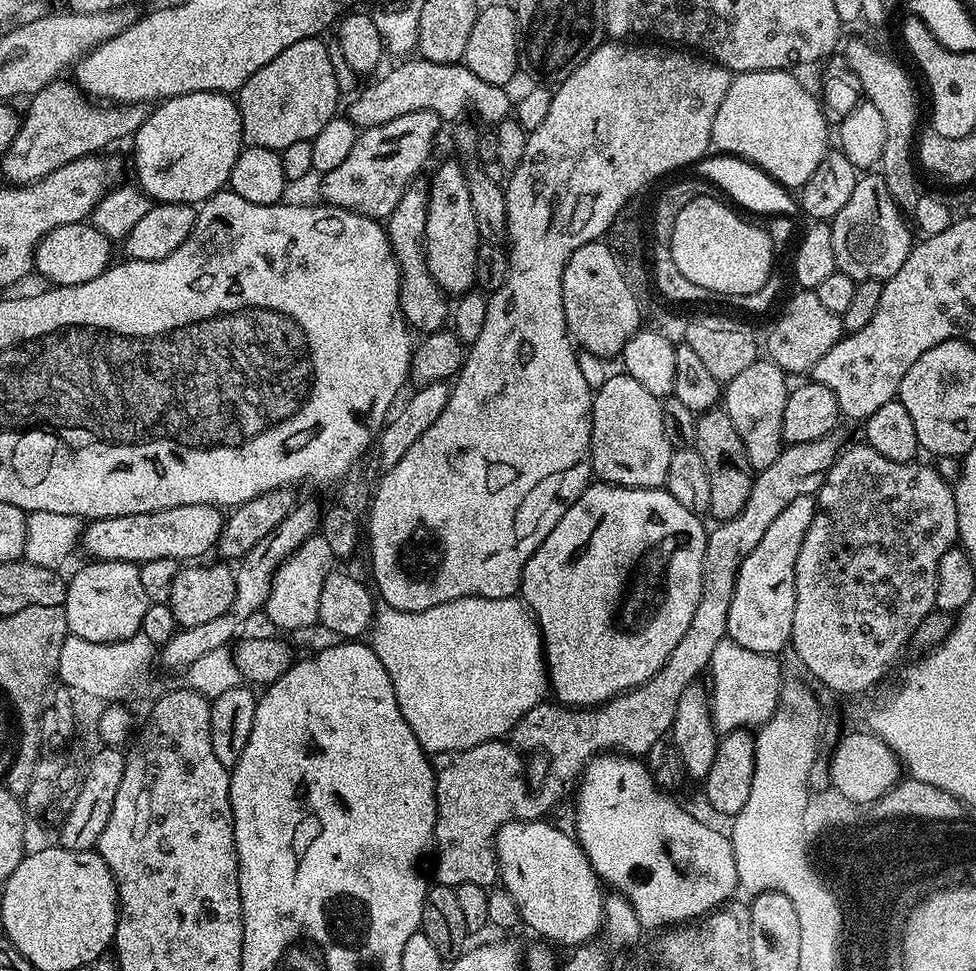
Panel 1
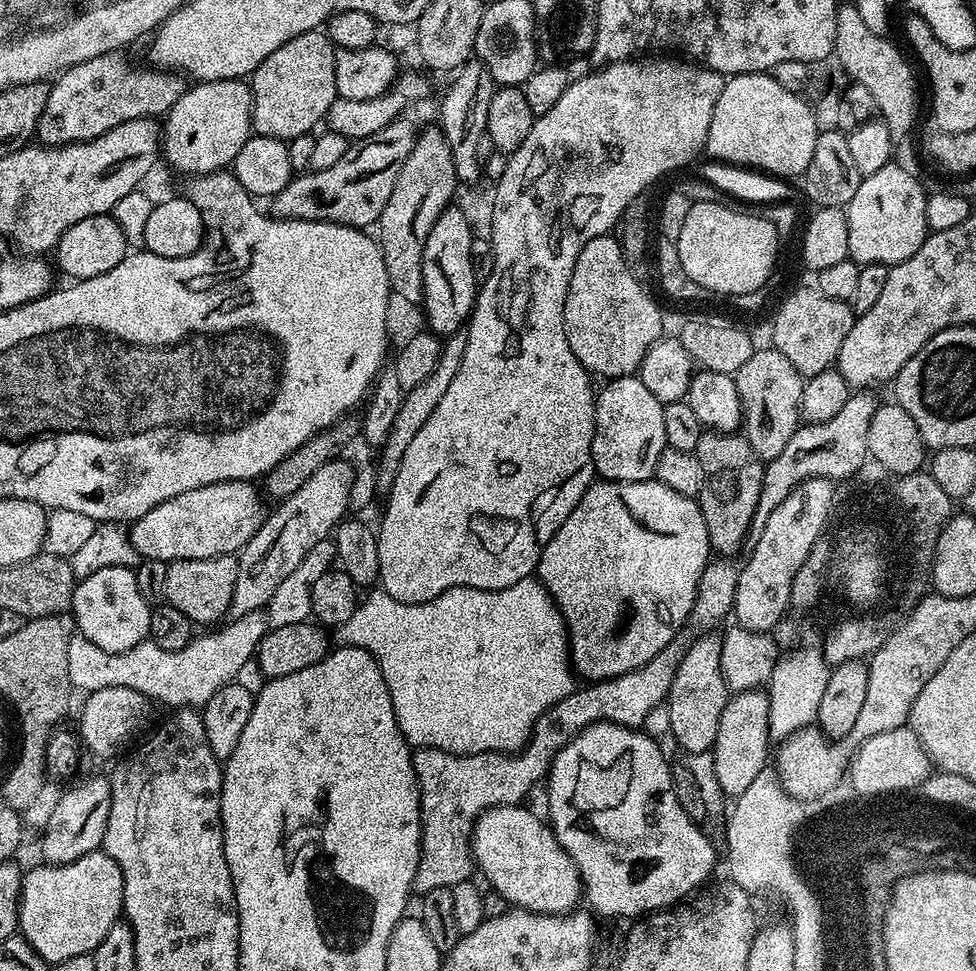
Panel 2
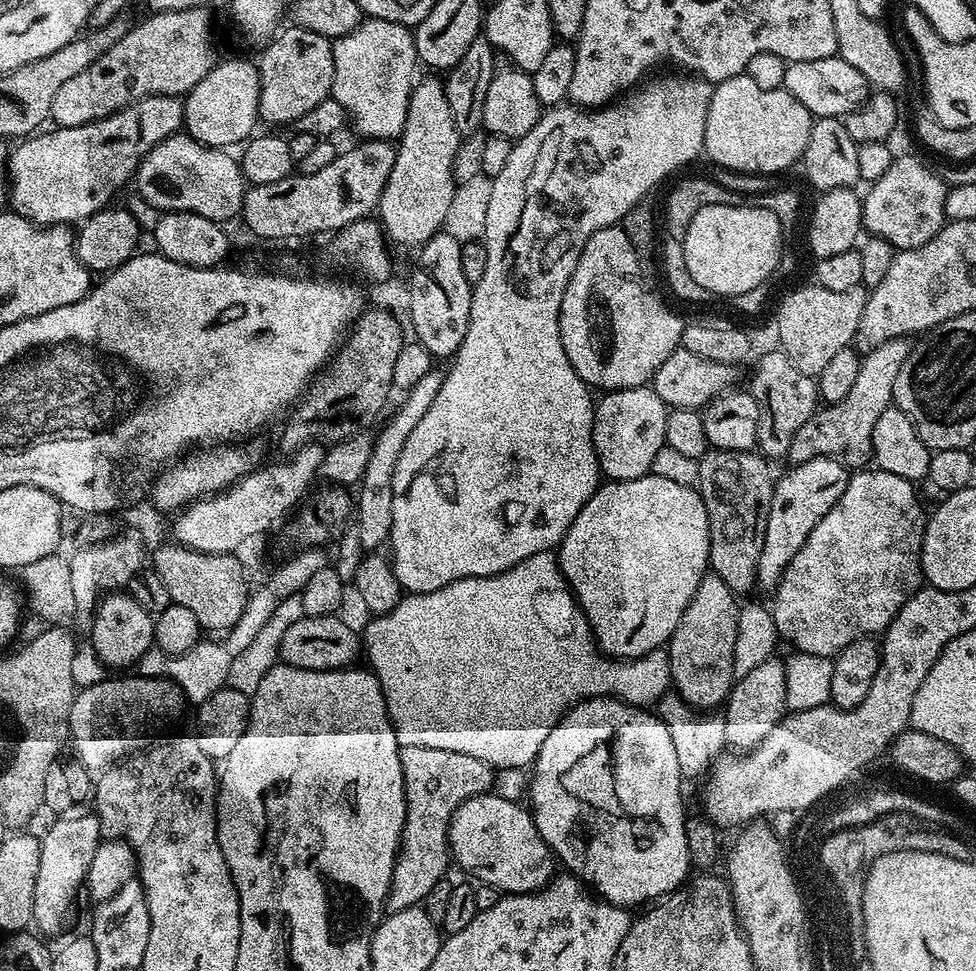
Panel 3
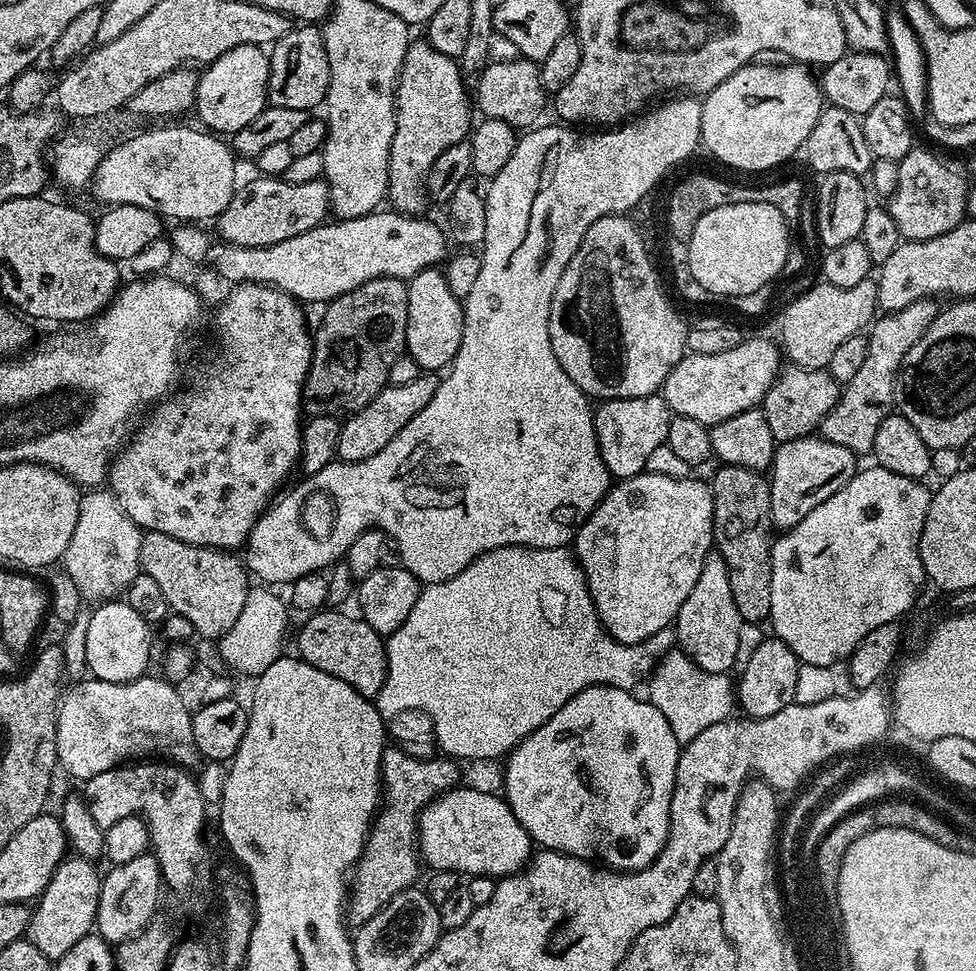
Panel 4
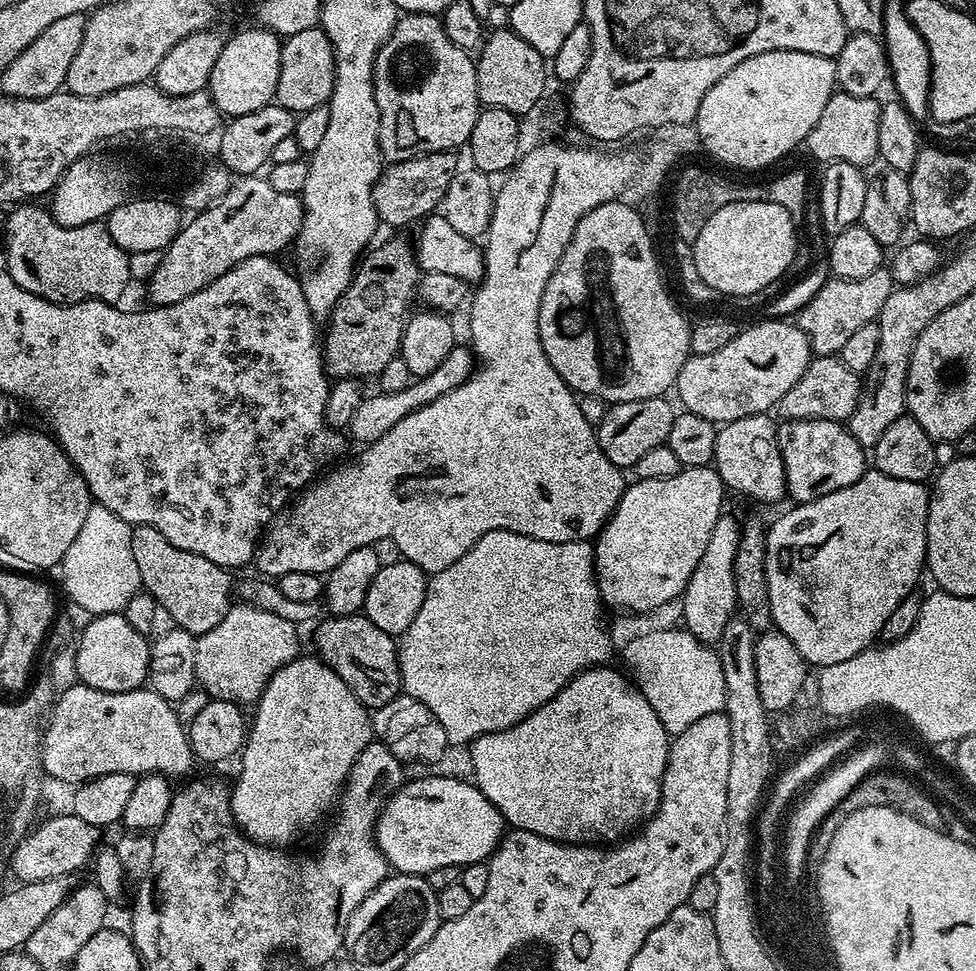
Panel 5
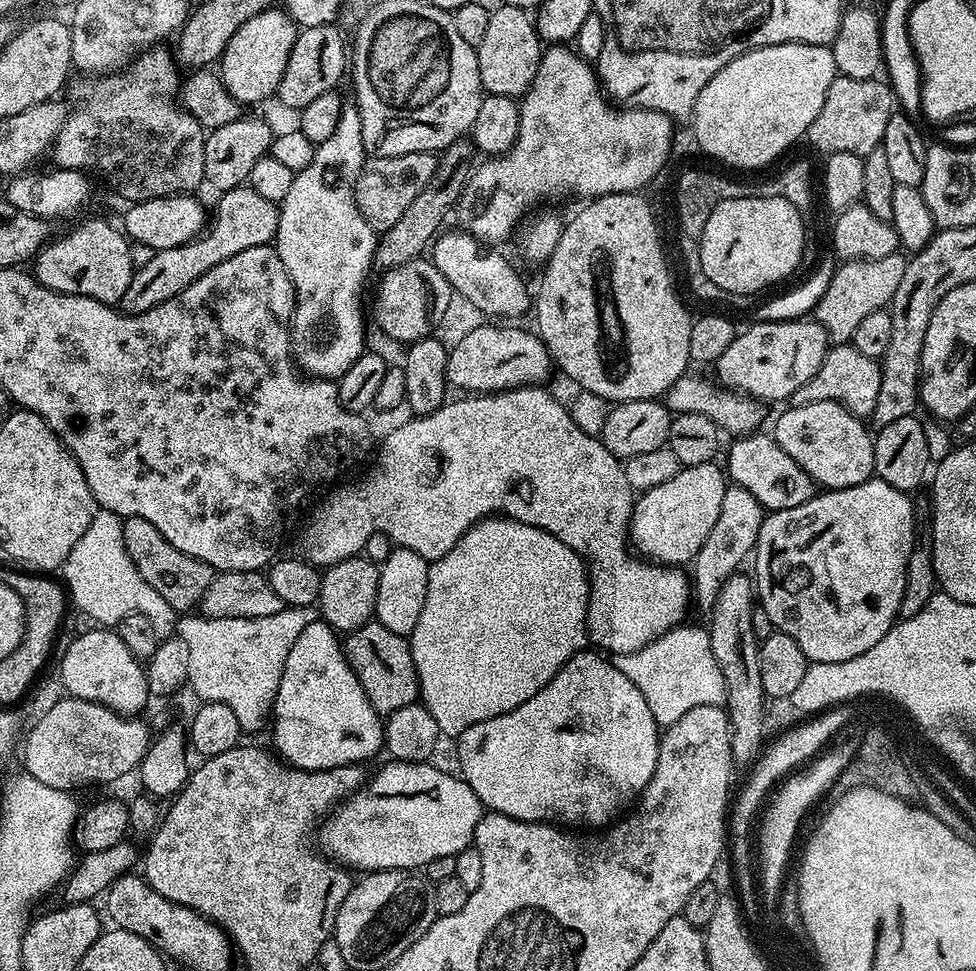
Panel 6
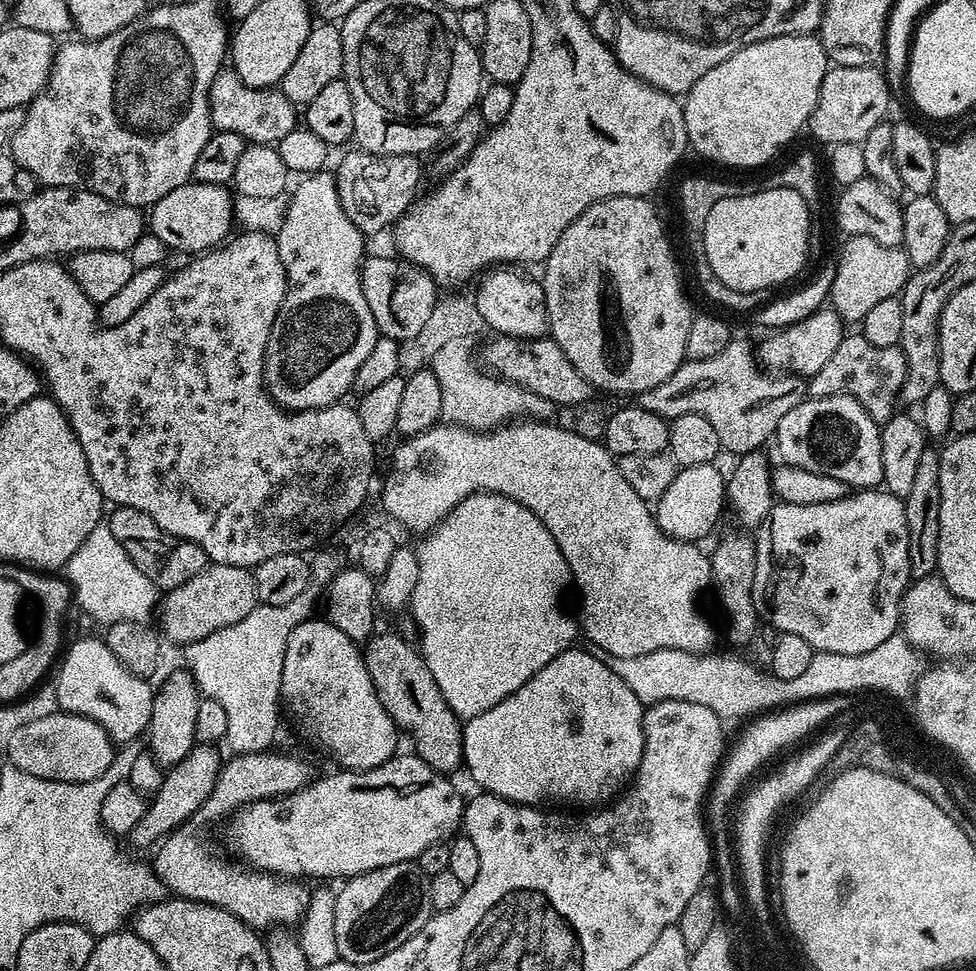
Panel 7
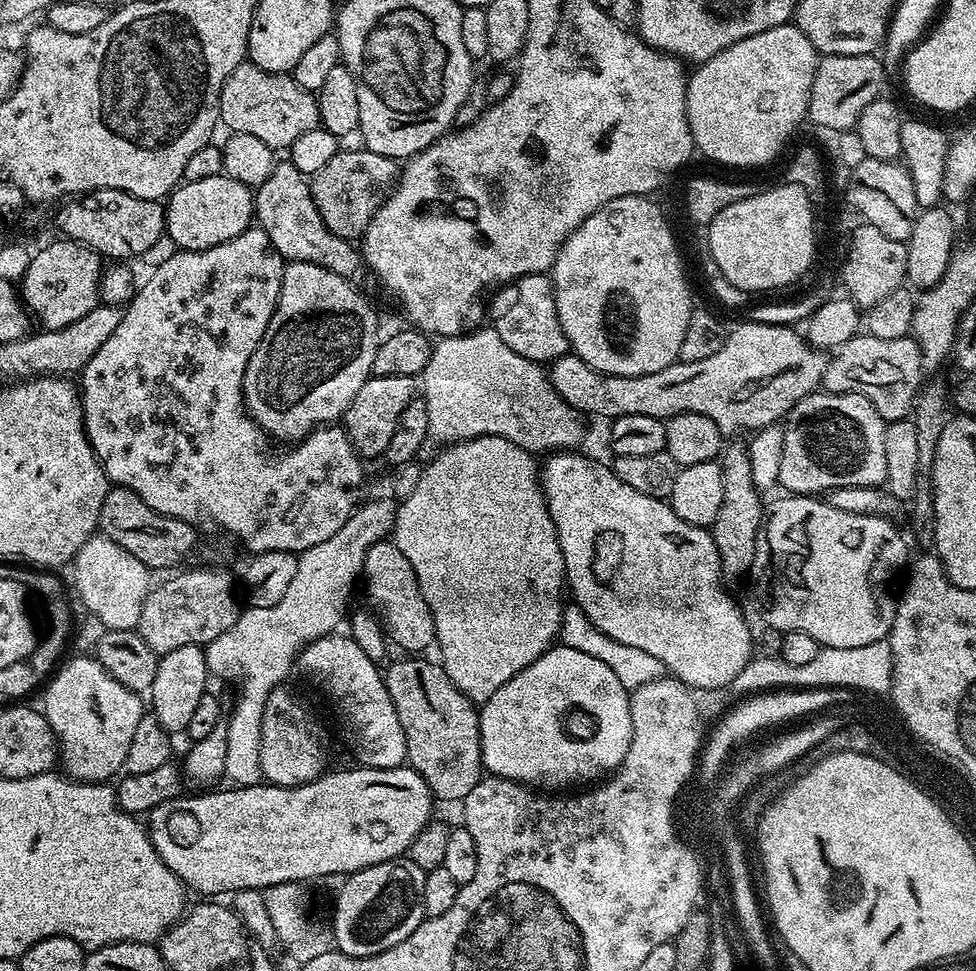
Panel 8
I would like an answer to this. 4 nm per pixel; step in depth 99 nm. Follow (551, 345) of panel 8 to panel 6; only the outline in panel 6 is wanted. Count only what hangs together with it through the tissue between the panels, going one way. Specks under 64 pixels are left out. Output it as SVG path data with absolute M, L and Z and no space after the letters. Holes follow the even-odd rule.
M441 231L437 235L430 248L430 259L434 266L438 266L438 270L442 270L453 292L470 299L488 318L520 316L527 308L529 311L533 307L533 293L530 288L528 292L523 278L516 273L515 266L506 257L499 256L496 252L483 252L476 237L469 232L448 231Z

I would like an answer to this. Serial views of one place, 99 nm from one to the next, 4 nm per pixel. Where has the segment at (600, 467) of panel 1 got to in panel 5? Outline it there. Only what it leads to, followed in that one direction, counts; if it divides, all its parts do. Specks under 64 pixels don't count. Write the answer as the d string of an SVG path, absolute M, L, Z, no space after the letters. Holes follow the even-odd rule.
M655 396L645 400L622 400L611 405L612 408L600 424L595 425L596 440L602 446L606 458L614 462L614 466L621 470L635 469L638 458L643 458L647 452L668 443L670 426L678 414L671 399Z

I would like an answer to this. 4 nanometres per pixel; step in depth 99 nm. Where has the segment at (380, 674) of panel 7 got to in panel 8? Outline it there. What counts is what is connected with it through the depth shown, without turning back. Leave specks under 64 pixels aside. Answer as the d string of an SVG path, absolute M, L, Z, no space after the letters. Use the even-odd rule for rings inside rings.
M402 658L396 660L387 669L383 669L384 685L390 694L390 702L394 702L394 710L398 710L398 722L402 722L402 730L406 734L408 747L407 763L426 782L437 801L456 800L463 801L470 790L482 778L484 763L480 749L480 713L477 705L468 700L454 682L445 674L439 663L431 664L426 658Z

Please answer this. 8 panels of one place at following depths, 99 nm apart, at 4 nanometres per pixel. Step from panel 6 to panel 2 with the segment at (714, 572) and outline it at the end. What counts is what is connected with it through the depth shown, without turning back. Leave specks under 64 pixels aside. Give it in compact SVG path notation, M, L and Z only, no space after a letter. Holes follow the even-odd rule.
M700 634L695 637L689 643L688 649L686 650L686 658L682 658L682 666L678 666L678 674L674 674L674 682L670 686L668 691L668 699L666 701L668 706L668 713L670 714L670 726L668 731L670 733L671 739L676 739L682 747L685 748L685 753L698 753L706 752L711 753L714 742L718 738L718 722L722 722L722 710L727 706L730 699L730 689L728 683L724 680L724 674L722 672L722 639L719 635L716 634Z

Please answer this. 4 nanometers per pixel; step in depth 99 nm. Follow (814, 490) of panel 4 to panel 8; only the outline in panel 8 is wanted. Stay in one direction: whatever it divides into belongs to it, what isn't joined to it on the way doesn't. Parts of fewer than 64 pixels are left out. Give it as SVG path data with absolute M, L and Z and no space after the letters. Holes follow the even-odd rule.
M817 390L802 398L783 421L779 487L797 496L827 494L839 488L880 486L886 478L885 420L862 394Z

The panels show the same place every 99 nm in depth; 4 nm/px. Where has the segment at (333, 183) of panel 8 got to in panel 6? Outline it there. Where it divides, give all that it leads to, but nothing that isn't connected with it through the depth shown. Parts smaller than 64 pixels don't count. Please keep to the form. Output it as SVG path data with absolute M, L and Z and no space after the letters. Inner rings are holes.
M415 152L414 154L402 154L401 156L374 156L365 159L364 168L356 179L354 195L356 205L366 218L366 222L372 227L372 231L383 234L406 214L406 206L426 190L426 182L434 178L434 170L438 156L435 152Z

